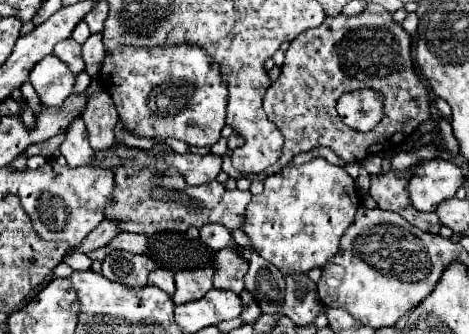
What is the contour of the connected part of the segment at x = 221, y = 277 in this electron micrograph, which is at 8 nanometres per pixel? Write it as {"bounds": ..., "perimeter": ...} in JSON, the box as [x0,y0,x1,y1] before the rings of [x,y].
{"bounds":[214,243,248,293],"perimeter":[[[232,243],[214,255],[216,289],[232,289],[234,293],[240,293],[244,289],[246,271],[248,271],[248,263],[242,255],[238,255],[238,245]]]}

